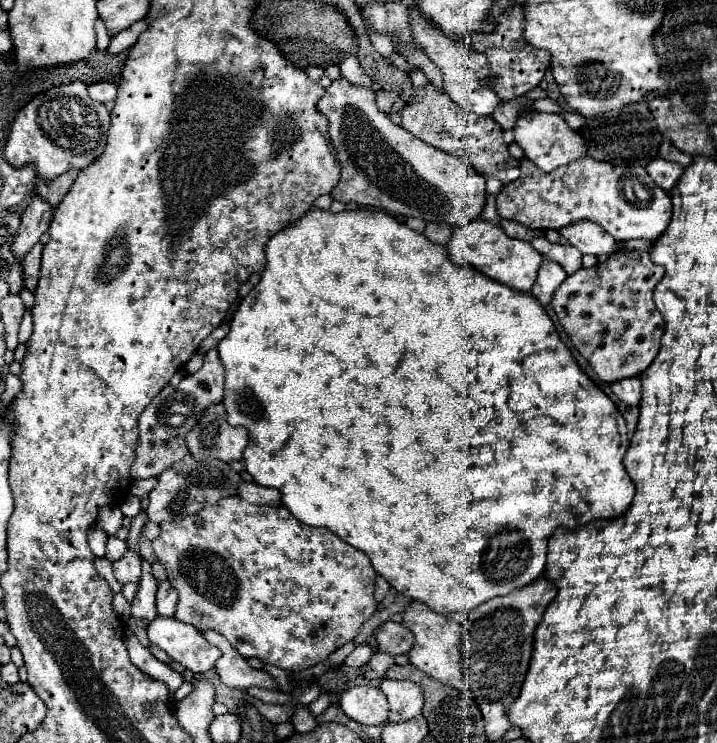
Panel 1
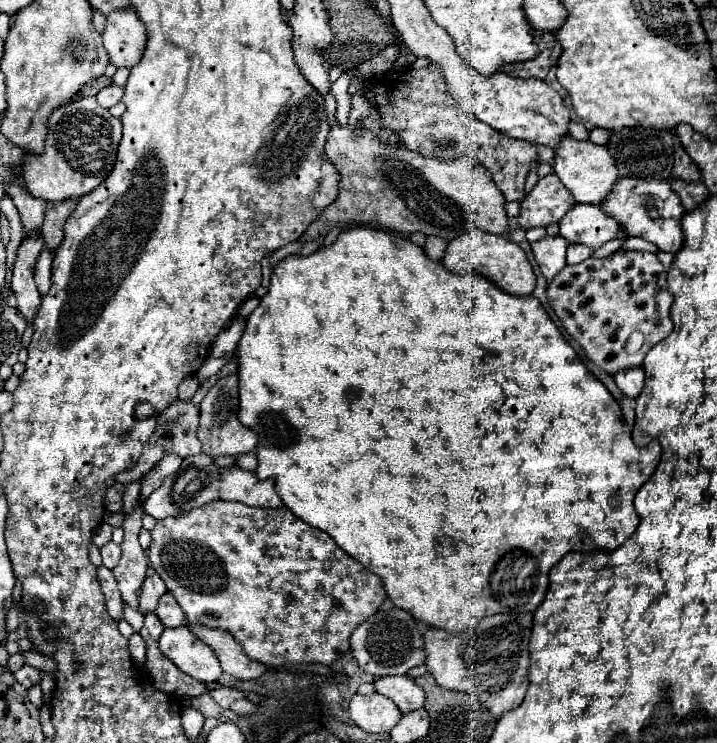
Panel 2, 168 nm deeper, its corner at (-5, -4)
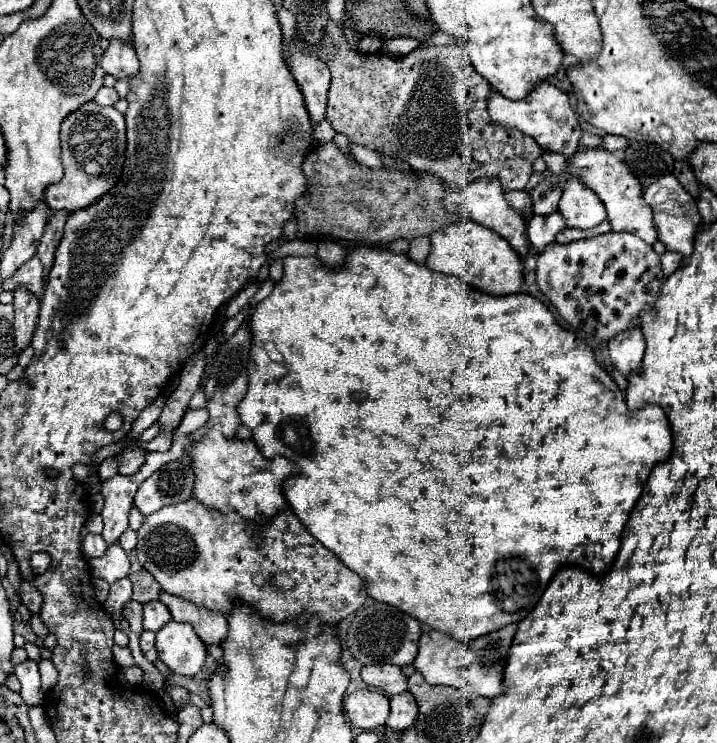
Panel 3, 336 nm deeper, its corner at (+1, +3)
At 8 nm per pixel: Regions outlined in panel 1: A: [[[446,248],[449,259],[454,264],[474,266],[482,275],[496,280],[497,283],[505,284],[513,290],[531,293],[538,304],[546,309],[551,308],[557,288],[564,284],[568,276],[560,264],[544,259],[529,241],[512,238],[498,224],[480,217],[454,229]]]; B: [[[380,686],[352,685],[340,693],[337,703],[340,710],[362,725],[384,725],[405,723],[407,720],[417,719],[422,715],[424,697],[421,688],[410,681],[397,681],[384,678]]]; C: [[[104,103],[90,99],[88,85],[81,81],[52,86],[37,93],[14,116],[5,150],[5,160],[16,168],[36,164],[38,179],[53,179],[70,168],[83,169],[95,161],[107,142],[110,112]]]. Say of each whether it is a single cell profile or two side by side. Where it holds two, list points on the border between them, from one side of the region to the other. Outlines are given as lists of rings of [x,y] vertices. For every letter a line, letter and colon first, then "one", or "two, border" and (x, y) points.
A: two, border (543, 258), (536, 275), (530, 292)
B: two, border (378, 688), (387, 700), (387, 722)
C: one

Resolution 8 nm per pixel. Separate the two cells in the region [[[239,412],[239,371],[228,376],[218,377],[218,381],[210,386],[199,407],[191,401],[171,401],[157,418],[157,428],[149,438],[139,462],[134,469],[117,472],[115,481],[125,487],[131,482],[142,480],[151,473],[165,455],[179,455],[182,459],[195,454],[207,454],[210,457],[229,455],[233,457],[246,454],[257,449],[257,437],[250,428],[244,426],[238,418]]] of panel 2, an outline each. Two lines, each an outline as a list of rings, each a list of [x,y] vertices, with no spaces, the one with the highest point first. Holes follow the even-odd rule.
[[[239,371],[218,377],[199,404],[199,425],[197,438],[202,443],[202,453],[210,457],[229,455],[233,457],[257,449],[257,437],[238,418],[239,412]]]
[[[176,399],[171,401],[168,407],[166,407],[157,418],[157,428],[153,436],[149,438],[139,462],[135,465],[134,469],[124,470],[123,472],[117,472],[115,481],[120,482],[125,487],[131,482],[142,480],[143,476],[151,473],[157,467],[160,460],[165,455],[179,455],[182,459],[187,456],[195,456],[195,454],[202,453],[202,443],[197,438],[197,431],[199,425],[199,407],[194,406],[191,401],[180,401]]]

